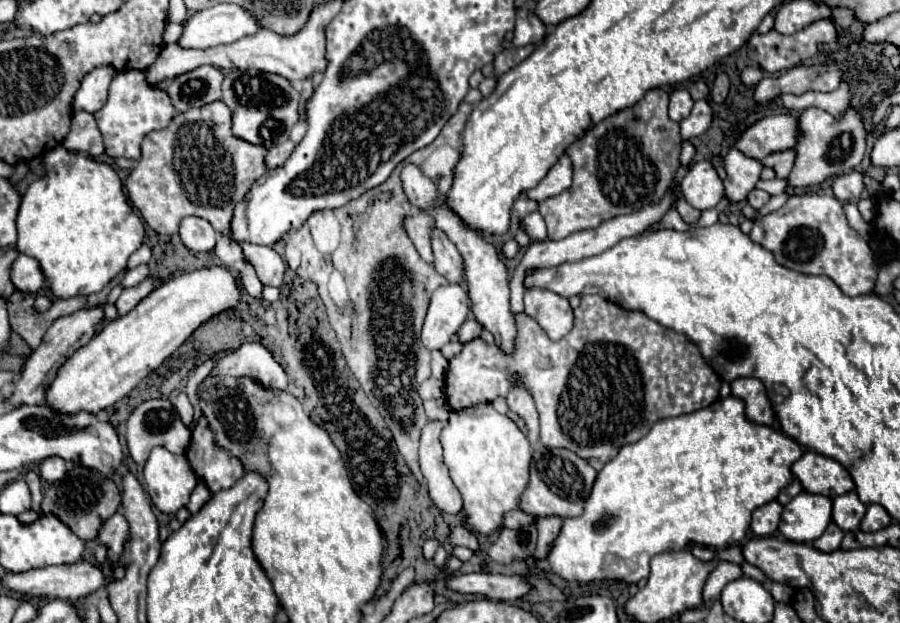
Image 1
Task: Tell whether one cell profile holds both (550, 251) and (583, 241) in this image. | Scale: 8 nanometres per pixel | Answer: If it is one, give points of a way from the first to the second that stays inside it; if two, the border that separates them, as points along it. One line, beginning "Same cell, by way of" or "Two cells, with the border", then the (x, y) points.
Same cell, by way of (566, 247)

